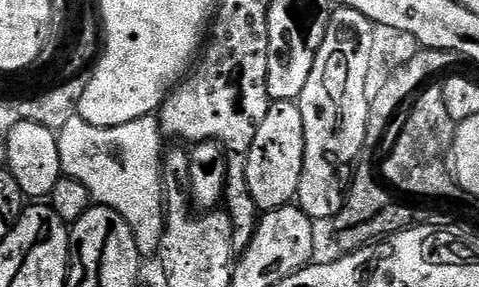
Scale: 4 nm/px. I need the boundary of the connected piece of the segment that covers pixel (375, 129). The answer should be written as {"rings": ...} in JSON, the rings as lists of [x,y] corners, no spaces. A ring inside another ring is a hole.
{"rings":[[[442,49],[416,50],[416,53],[401,68],[396,66],[391,69],[389,78],[384,83],[383,89],[379,95],[375,96],[374,102],[369,103],[369,121],[366,122],[364,148],[356,159],[351,183],[348,185],[344,197],[344,205],[338,214],[331,219],[336,229],[359,226],[361,222],[370,222],[370,218],[374,218],[374,214],[386,210],[386,206],[390,202],[390,196],[388,196],[389,189],[387,187],[384,187],[385,189],[380,188],[381,181],[378,179],[378,176],[378,181],[376,181],[376,176],[372,173],[372,151],[375,150],[376,143],[379,142],[380,135],[383,134],[384,127],[388,124],[388,119],[400,107],[403,109],[406,101],[409,98],[415,97],[421,91],[422,86],[427,85],[431,81],[428,80],[431,76],[436,76],[443,68],[450,67],[452,60],[454,60],[453,53],[444,52]],[[404,99],[406,99],[405,104]]]}

